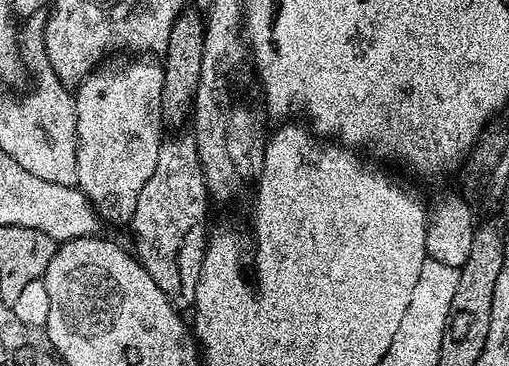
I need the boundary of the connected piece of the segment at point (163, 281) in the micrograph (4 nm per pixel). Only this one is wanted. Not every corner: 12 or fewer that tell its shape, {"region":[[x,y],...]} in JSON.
{"region":[[193,136],[163,140],[132,218],[138,262],[191,308],[206,250]]}

